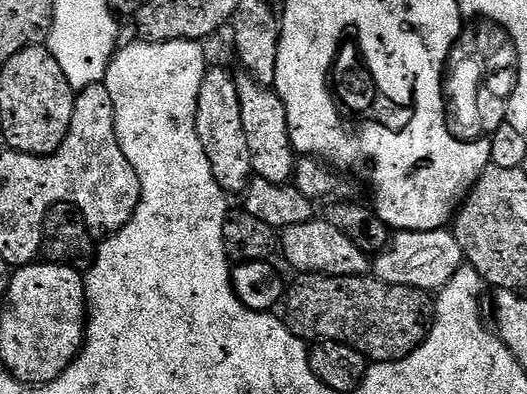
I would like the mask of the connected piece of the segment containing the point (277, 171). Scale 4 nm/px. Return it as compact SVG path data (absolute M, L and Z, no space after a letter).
M246 73L236 78L235 84L241 101L241 125L245 125L245 141L249 141L252 172L267 182L290 184L295 173L297 152L289 141L289 121L281 97Z

